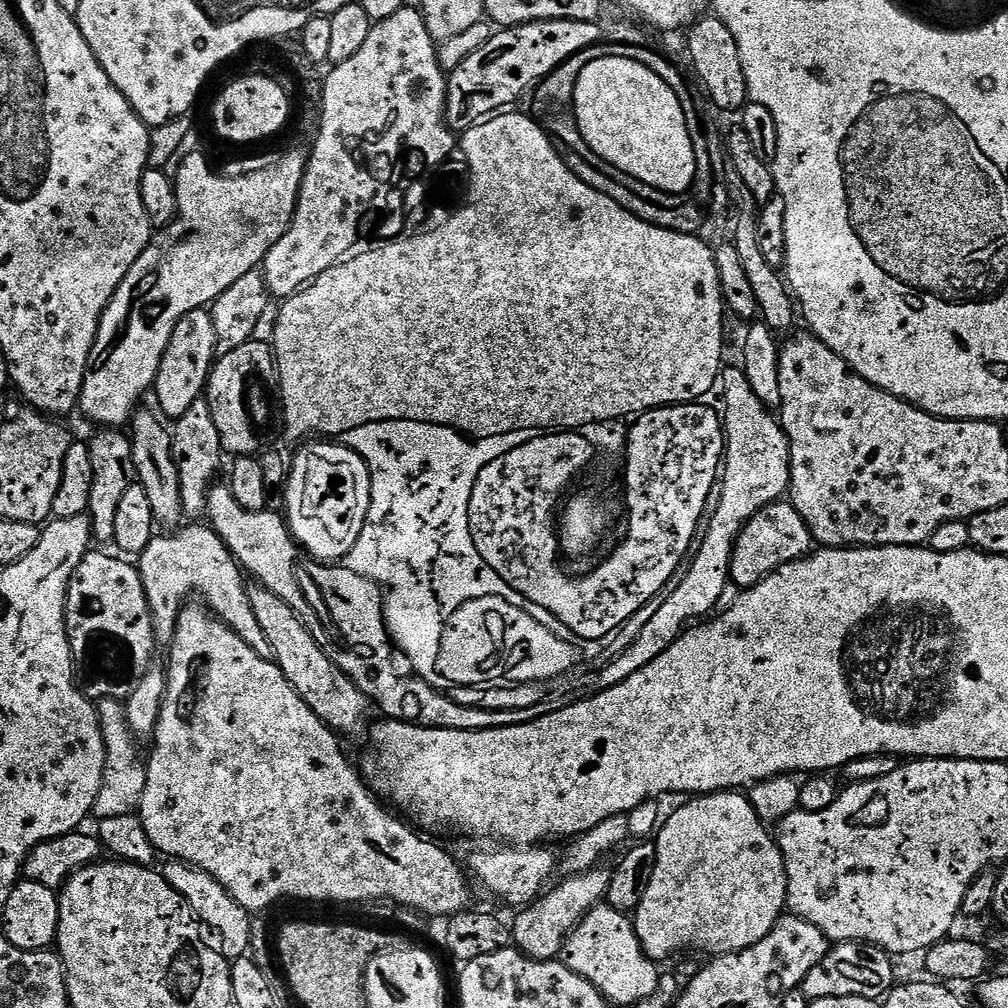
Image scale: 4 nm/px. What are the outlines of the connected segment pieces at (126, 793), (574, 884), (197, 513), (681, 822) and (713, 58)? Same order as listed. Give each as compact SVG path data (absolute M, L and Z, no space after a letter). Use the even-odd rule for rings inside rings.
M114 699L99 700L96 705L103 746L106 748L106 766L103 768L103 784L99 787L98 798L95 799L93 815L97 819L104 820L133 814L139 809L141 796L145 792L147 769L143 765L138 766L139 741L130 730L125 705Z
M604 866L592 868L589 872L569 875L556 889L545 891L531 904L521 907L516 921L511 921L512 944L535 960L555 960L559 957L568 935L576 929L586 913L595 908L608 895L612 872Z
M201 398L186 410L186 414L175 417L176 428L171 429L172 453L174 454L174 466L178 466L178 482L182 490L182 510L189 521L200 522L208 514L208 492L212 485L217 483L220 472L220 463L226 459L226 453L222 446L222 438L218 438L218 426L214 426L214 414L210 414L210 406L207 399Z
M736 790L697 795L668 821L659 825L654 836L656 861L642 902L636 907L634 923L640 948L651 960L663 962L687 948L709 952L709 957L741 952L754 942L762 942L786 912L788 887L786 866L773 833L758 818L747 795Z
M708 14L687 29L688 56L692 59L695 79L702 85L707 99L724 112L743 109L749 103L746 74L742 70L742 58L738 54L738 42L730 30L715 15ZM700 80L701 81L700 81ZM704 83L704 84L703 84Z

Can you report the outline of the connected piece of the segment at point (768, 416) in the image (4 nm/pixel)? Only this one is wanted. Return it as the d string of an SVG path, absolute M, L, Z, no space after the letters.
M725 367L722 372L722 388L723 384L722 427L726 443L722 457L722 479L718 484L720 501L717 502L716 509L714 504L707 517L700 540L702 547L695 555L694 563L690 564L692 576L678 585L680 594L665 595L655 605L656 613L649 618L648 624L641 626L640 633L635 634L635 644L665 644L669 647L685 631L689 622L707 617L713 611L711 608L723 598L724 587L729 587L732 548L736 544L736 535L746 526L746 522L750 522L759 508L777 503L788 491L790 446L784 427L758 398L758 394L750 390L750 382L743 367Z

